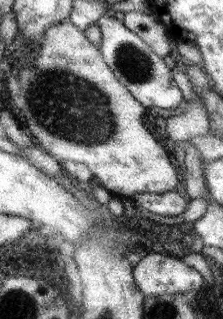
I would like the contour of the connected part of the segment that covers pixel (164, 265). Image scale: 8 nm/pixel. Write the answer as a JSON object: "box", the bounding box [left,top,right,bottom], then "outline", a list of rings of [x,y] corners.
{"box":[131,253,202,298],"outline":[[[147,253],[131,269],[134,284],[145,298],[198,291],[202,275],[178,257]]]}

